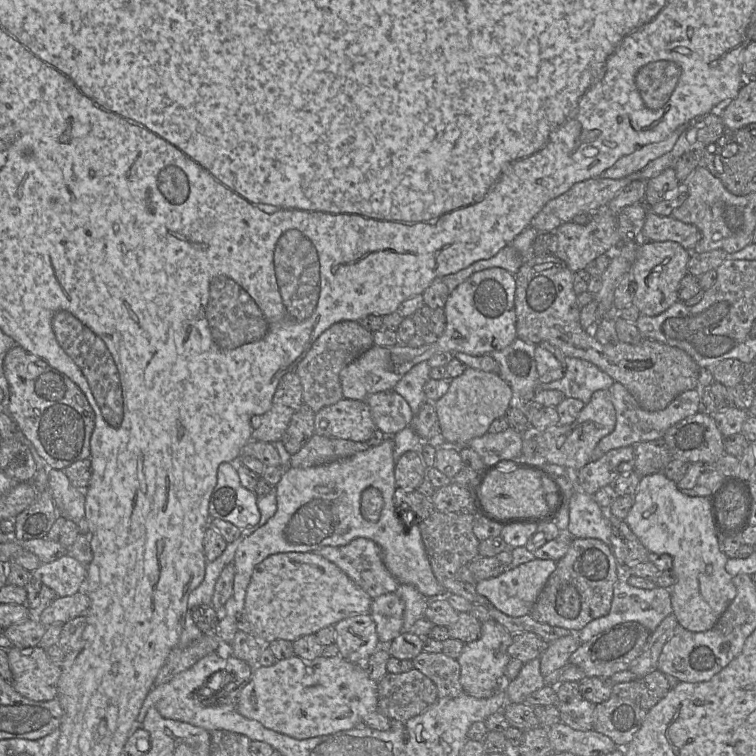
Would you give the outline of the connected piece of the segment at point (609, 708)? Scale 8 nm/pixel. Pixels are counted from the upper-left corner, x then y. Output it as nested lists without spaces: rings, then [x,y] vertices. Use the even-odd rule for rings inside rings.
[[[659,669],[642,678],[614,684],[609,699],[595,707],[593,730],[609,737],[618,748],[625,748],[641,728],[650,709],[670,690],[671,687],[666,675]]]

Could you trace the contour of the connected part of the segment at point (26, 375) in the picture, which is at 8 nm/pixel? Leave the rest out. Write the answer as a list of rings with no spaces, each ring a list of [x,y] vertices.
[[[19,345],[7,352],[3,371],[10,392],[8,415],[32,443],[38,455],[57,470],[64,470],[76,461],[90,458],[95,413],[78,385]]]

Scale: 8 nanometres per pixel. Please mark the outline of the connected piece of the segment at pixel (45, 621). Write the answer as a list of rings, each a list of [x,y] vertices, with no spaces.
[[[80,590],[73,595],[57,597],[35,617],[44,626],[66,623],[79,615],[86,614],[89,606],[89,596],[84,590]]]

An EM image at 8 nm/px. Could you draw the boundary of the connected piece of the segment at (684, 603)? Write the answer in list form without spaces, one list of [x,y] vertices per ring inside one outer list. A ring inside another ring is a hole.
[[[662,472],[641,477],[633,497],[626,523],[649,552],[667,553],[673,558],[672,613],[687,630],[710,630],[735,598],[737,589],[725,568],[729,557],[721,550],[707,497],[682,493],[676,482]]]

